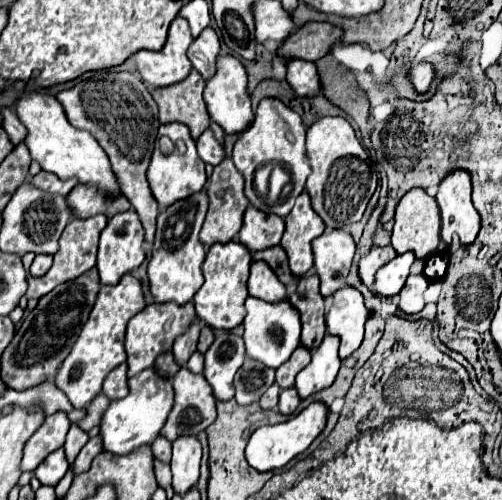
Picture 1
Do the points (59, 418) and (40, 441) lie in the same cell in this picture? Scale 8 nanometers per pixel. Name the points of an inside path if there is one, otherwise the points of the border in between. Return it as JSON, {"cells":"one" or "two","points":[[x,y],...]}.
{"cells":"one","points":[[54,433]]}

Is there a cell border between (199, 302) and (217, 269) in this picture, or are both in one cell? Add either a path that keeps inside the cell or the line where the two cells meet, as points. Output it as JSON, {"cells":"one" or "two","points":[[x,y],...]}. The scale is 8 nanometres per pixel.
{"cells":"one","points":[[216,289]]}

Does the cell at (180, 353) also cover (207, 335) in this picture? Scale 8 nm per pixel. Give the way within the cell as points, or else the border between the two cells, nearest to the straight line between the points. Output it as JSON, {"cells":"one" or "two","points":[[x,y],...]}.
{"cells":"two","points":[[197,352],[197,340],[199,339],[199,334],[200,331],[202,331],[203,324]]}

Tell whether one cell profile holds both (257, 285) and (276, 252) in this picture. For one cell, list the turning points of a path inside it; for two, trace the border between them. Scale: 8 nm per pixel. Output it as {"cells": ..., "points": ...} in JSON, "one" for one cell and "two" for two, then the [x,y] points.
{"cells":"two","points":[[252,262],[264,262],[267,266],[269,266],[269,270],[272,270],[273,274],[276,274],[276,277],[286,286]]}

